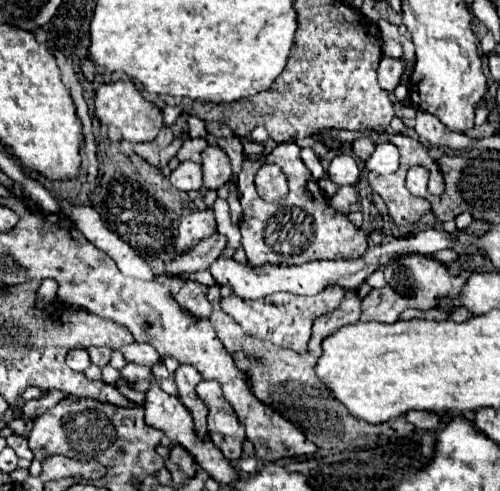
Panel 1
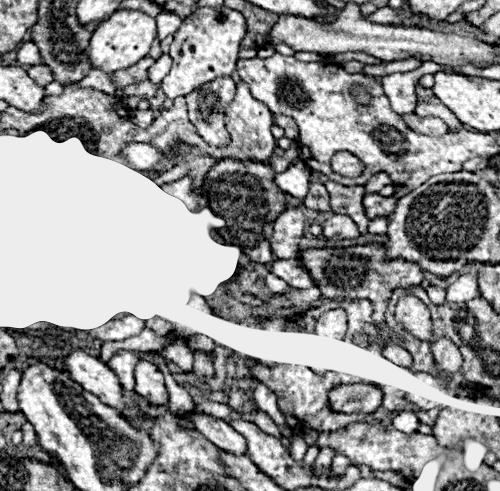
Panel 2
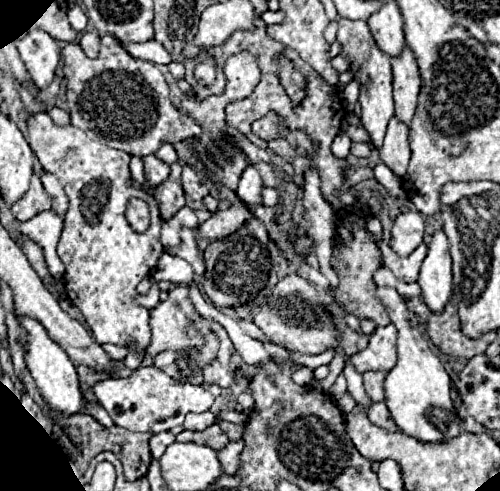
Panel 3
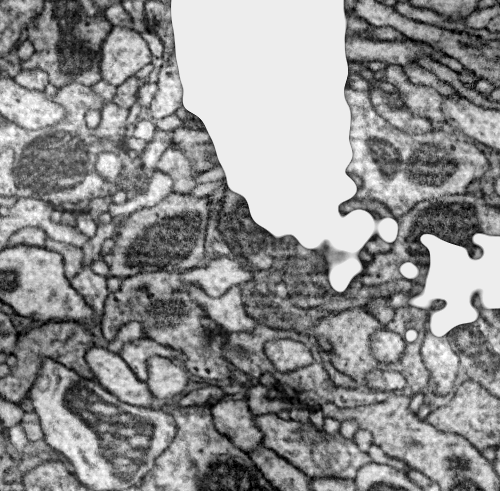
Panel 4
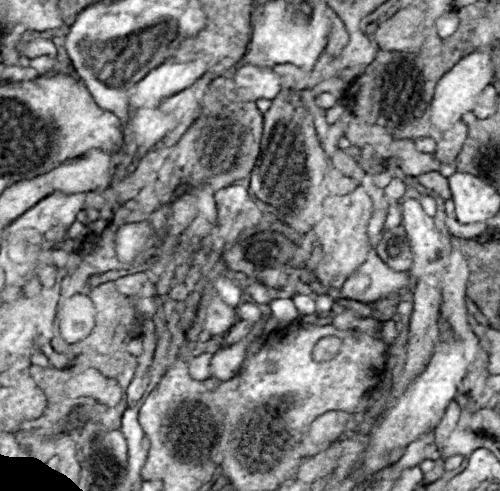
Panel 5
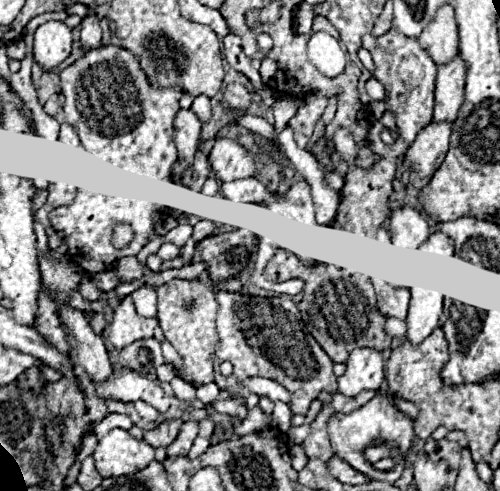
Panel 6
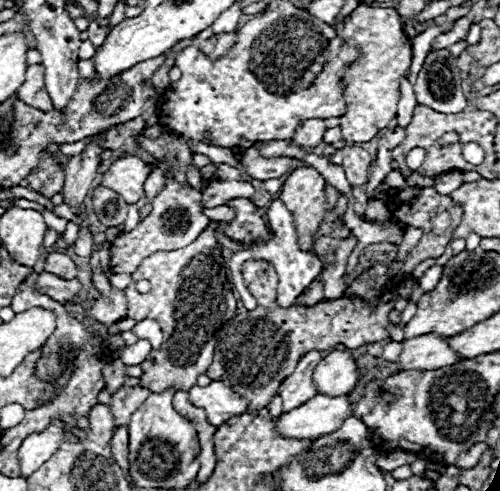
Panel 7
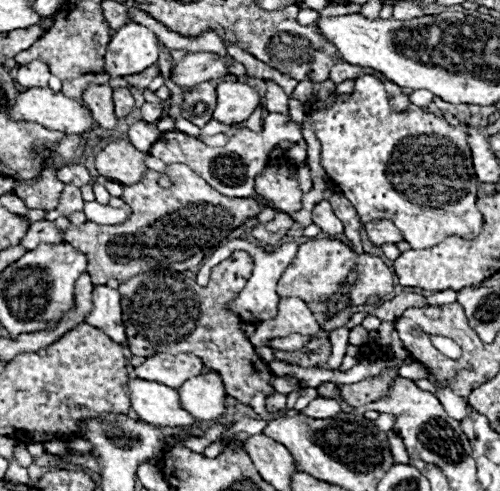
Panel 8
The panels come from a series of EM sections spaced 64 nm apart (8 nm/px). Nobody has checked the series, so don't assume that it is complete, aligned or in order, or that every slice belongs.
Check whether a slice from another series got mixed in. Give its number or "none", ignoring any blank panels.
1

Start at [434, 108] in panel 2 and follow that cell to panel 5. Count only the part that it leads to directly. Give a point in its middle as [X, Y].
[308, 472]

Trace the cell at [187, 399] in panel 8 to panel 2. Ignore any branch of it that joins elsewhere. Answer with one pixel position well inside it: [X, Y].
[150, 383]

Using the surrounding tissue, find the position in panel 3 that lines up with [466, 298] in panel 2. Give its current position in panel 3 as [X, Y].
[160, 43]

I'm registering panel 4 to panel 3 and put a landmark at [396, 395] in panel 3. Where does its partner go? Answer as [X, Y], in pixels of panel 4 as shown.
[41, 261]

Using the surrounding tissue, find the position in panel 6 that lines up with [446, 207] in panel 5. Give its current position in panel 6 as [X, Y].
[136, 428]

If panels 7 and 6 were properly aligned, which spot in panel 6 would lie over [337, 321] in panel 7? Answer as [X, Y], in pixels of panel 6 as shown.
[364, 192]

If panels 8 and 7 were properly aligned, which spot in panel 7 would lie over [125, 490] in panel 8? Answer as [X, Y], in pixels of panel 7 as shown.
[380, 488]

